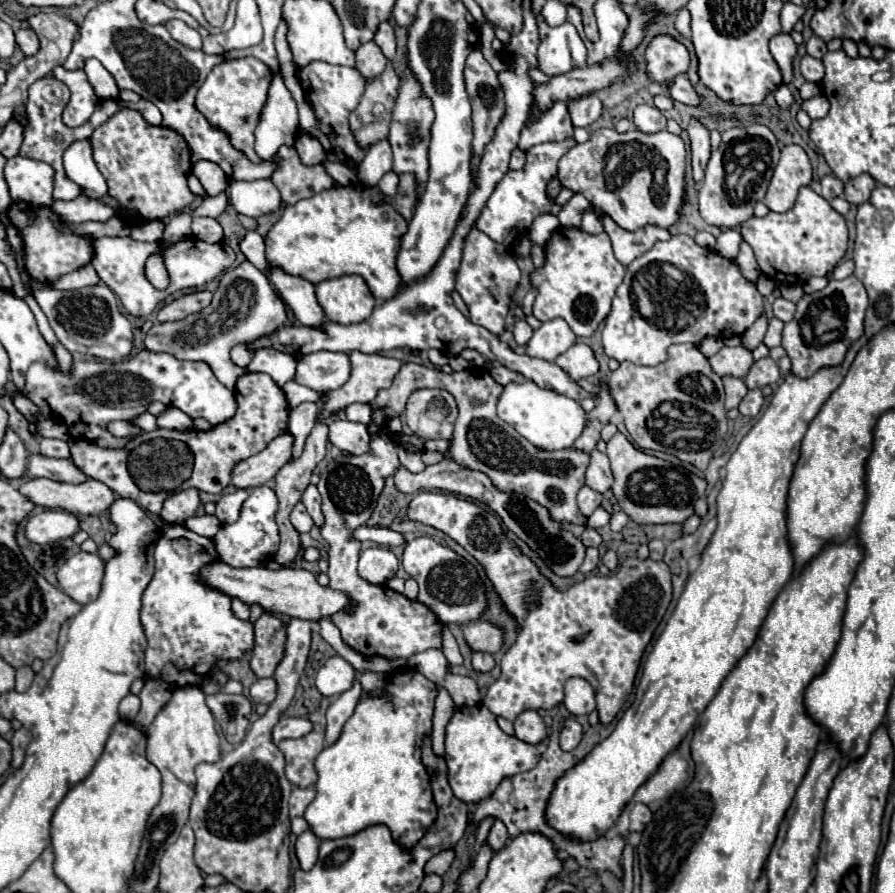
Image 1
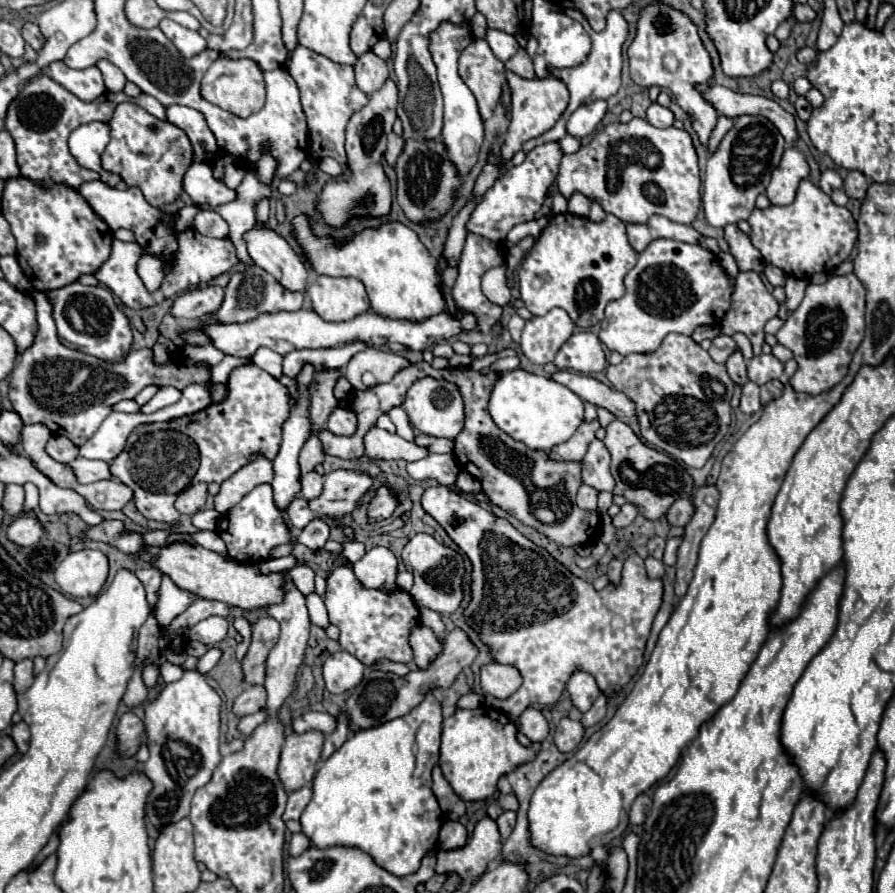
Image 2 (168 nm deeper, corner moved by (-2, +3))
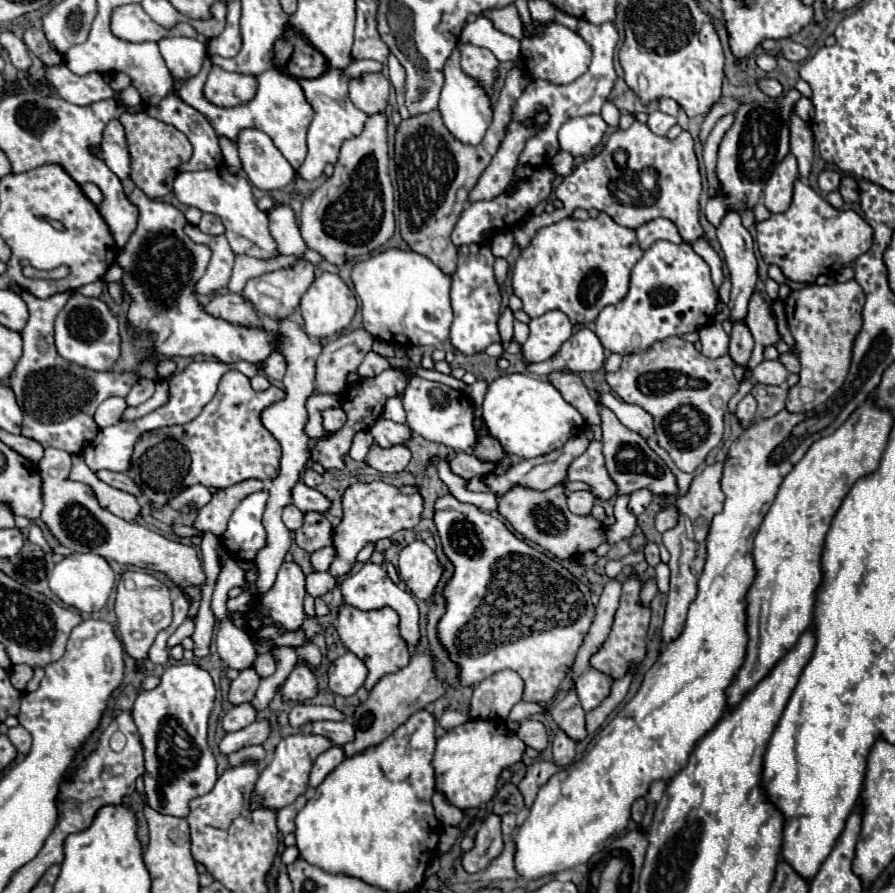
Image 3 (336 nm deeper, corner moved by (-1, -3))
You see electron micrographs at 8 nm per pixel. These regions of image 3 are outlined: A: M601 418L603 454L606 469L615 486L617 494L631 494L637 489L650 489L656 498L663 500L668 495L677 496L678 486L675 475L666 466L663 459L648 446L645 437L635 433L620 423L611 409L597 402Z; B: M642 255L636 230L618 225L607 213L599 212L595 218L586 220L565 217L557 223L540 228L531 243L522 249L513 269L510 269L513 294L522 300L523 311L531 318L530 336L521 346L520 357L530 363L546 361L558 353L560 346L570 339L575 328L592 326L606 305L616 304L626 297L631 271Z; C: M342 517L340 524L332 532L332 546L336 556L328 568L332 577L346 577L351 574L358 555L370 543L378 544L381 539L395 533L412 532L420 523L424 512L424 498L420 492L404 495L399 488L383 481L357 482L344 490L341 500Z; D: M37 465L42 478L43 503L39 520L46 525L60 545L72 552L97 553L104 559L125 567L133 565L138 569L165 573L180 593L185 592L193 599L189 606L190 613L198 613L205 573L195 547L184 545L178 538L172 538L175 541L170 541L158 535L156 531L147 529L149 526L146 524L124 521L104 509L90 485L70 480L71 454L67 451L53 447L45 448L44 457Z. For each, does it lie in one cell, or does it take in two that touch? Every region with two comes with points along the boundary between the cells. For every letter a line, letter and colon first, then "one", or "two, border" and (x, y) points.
A: one
B: two, border (531, 319), (540, 316), (550, 309), (558, 308), (575, 327)
C: one
D: one

